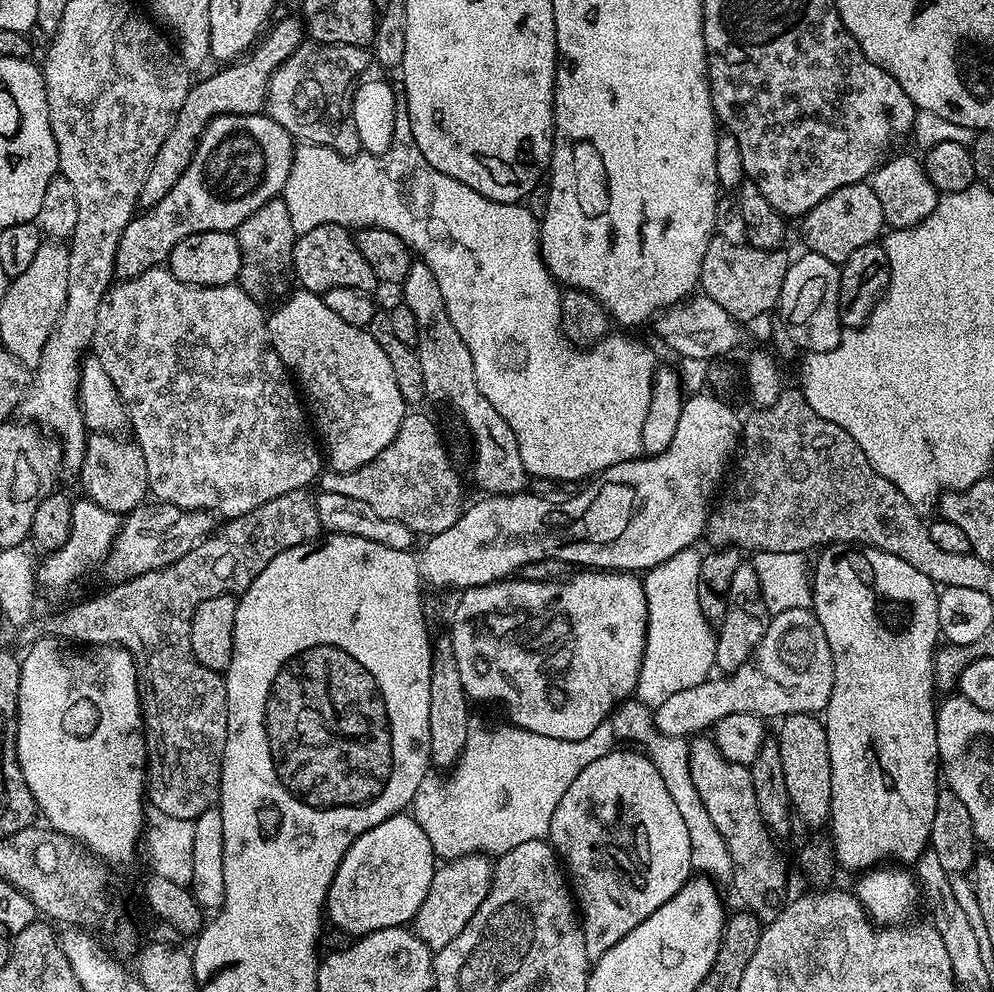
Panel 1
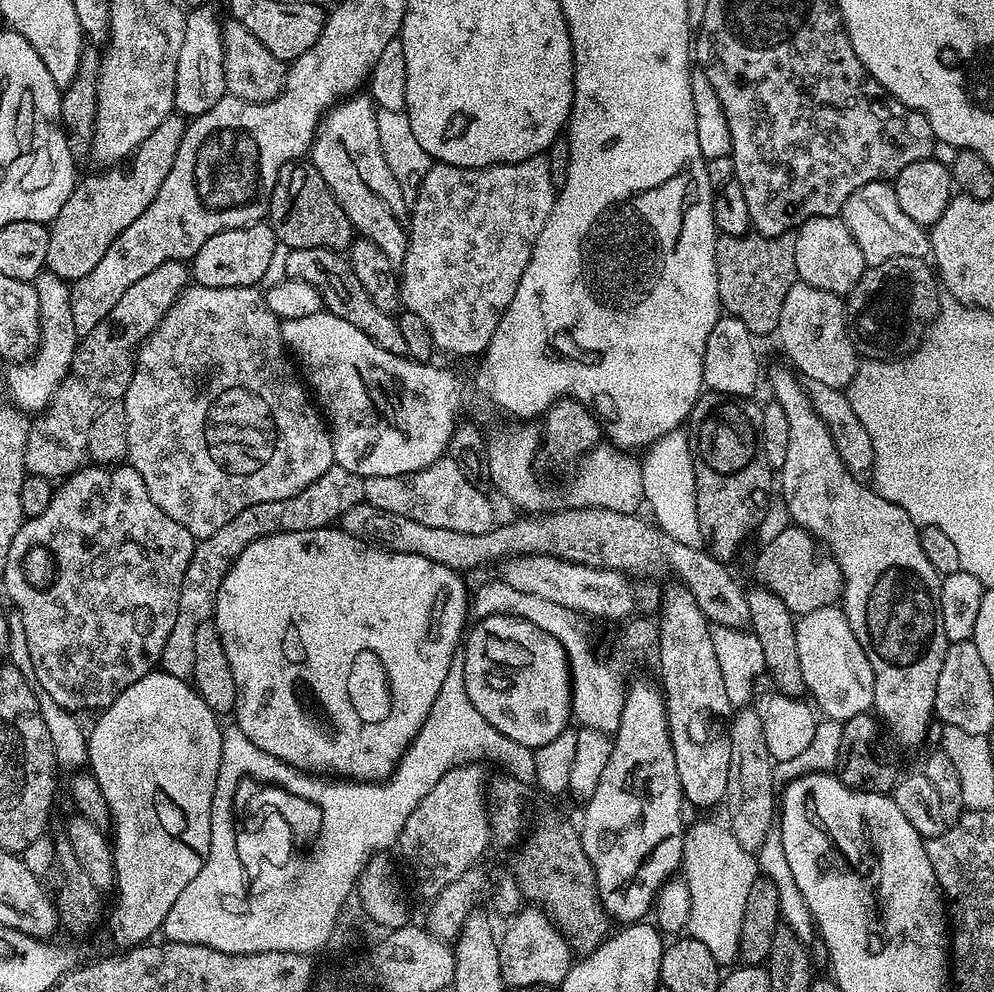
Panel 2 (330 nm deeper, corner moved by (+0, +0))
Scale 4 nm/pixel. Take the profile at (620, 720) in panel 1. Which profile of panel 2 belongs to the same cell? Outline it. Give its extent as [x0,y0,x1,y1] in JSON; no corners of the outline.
[682,820,757,966]

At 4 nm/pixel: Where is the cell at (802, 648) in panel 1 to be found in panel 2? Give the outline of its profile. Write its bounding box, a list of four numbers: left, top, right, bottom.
[796,606,876,722]

